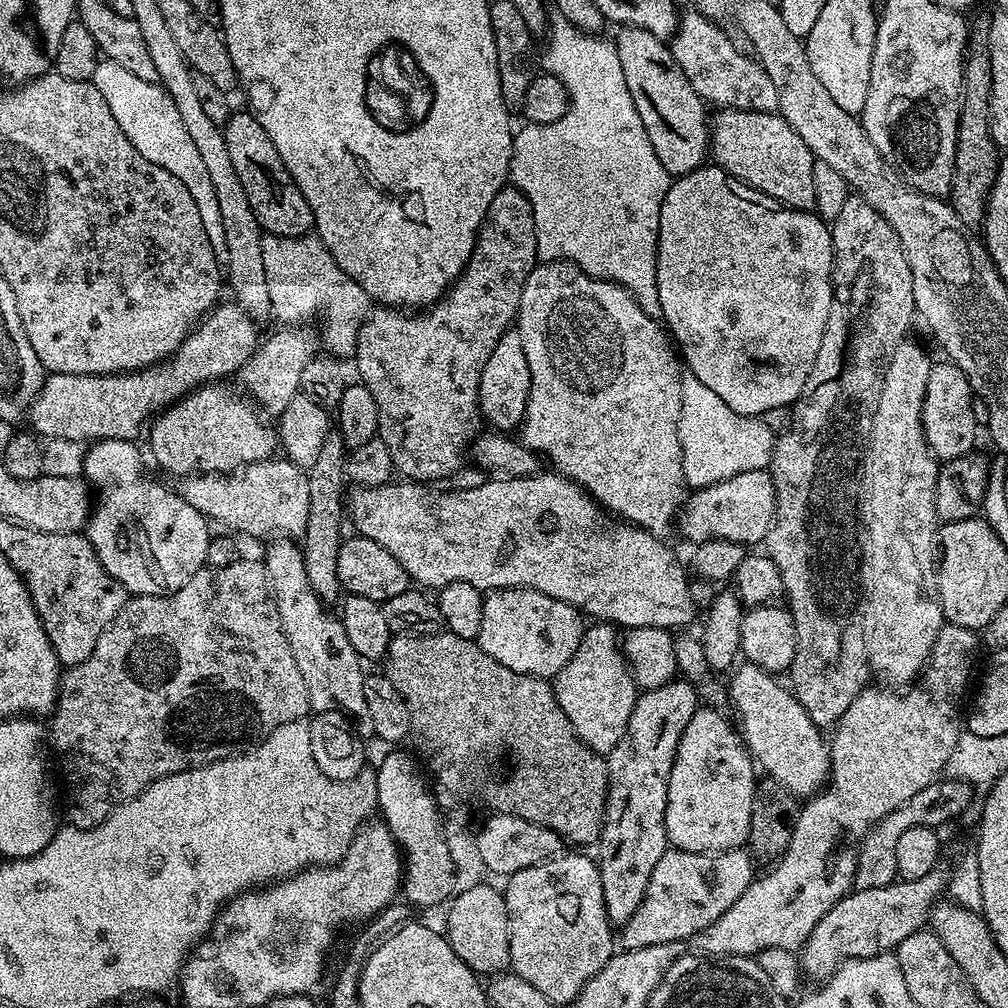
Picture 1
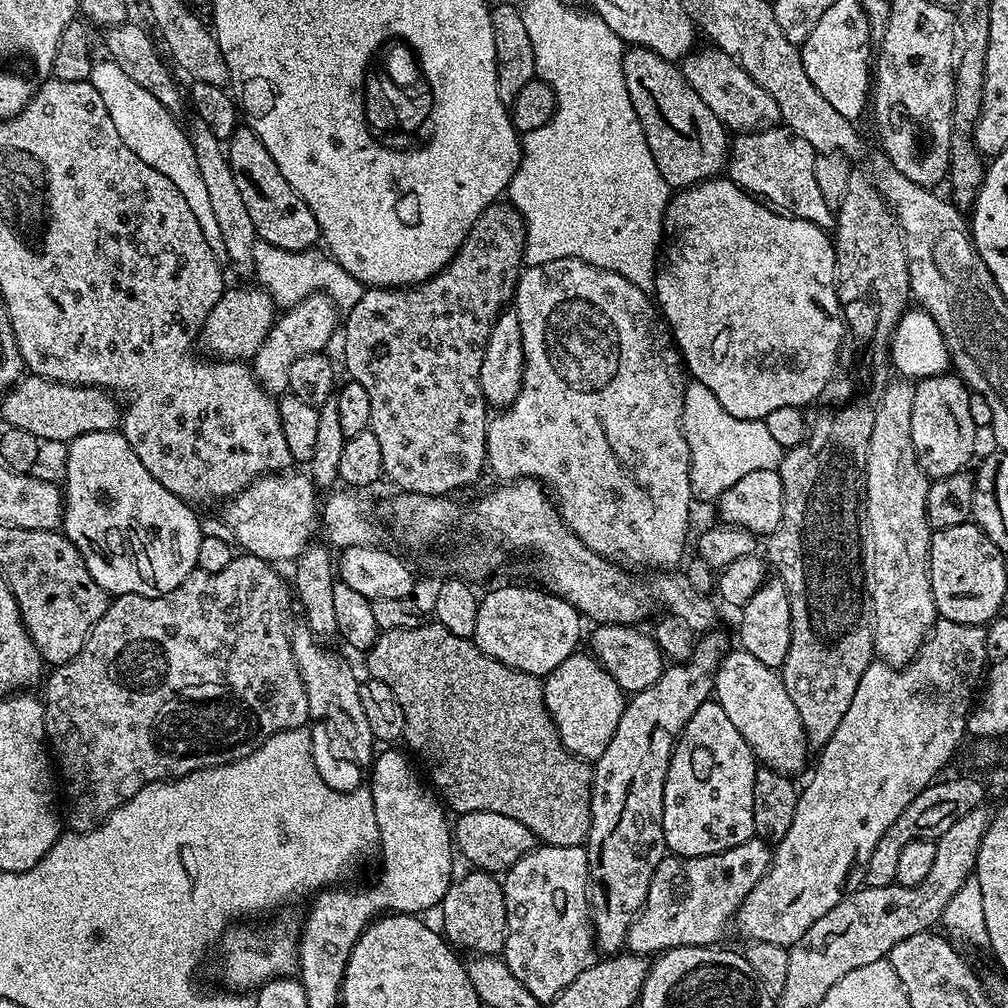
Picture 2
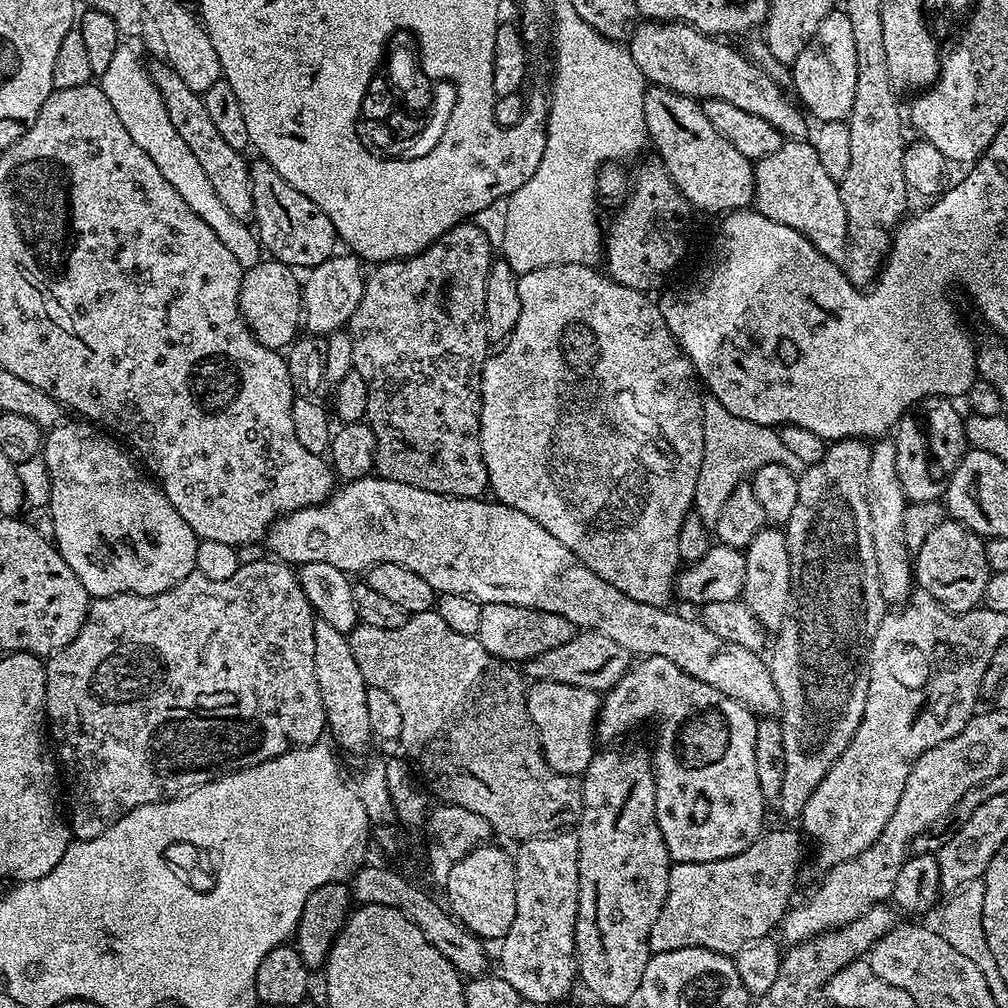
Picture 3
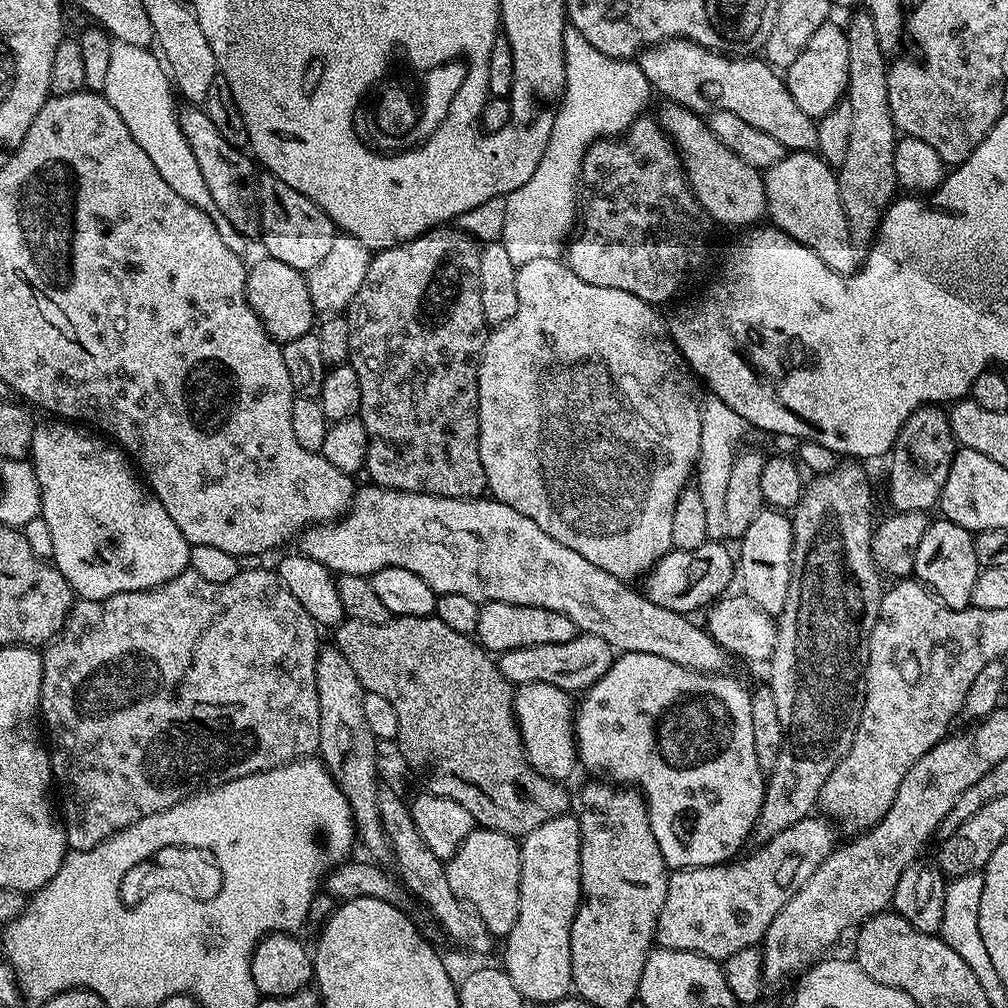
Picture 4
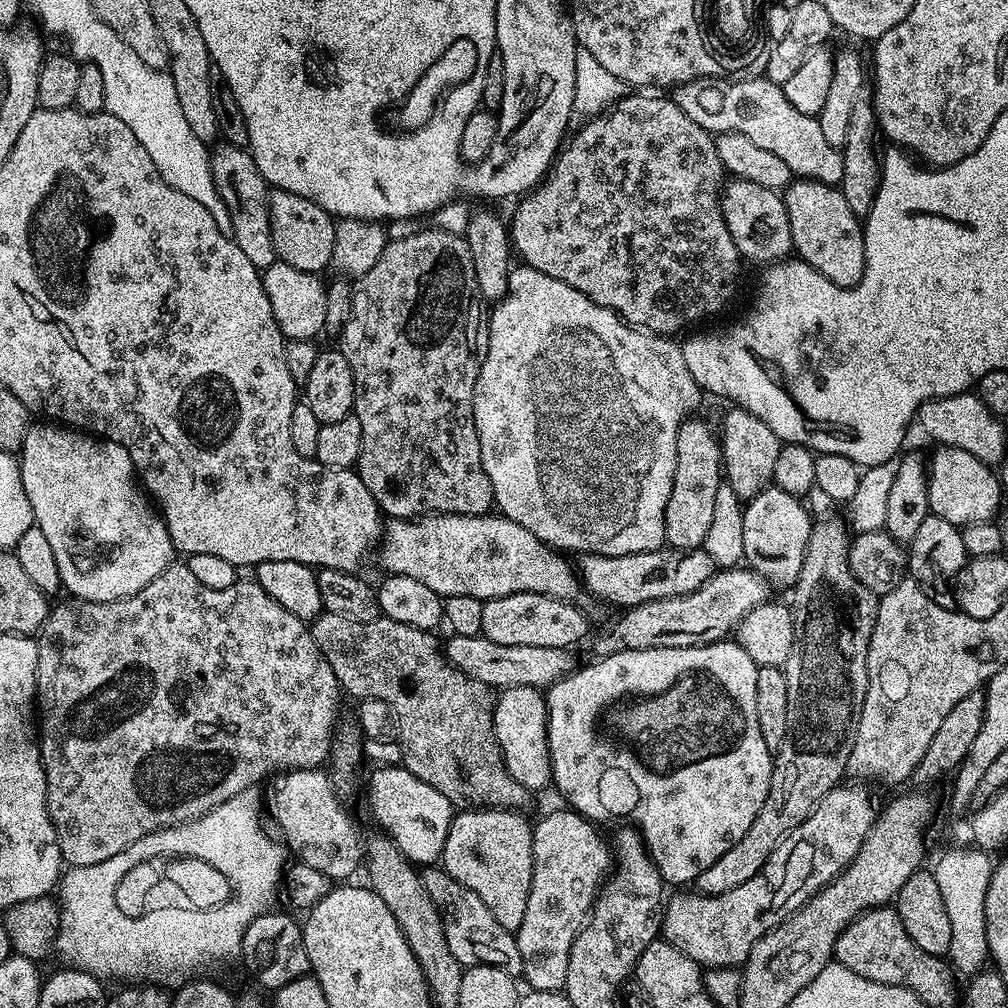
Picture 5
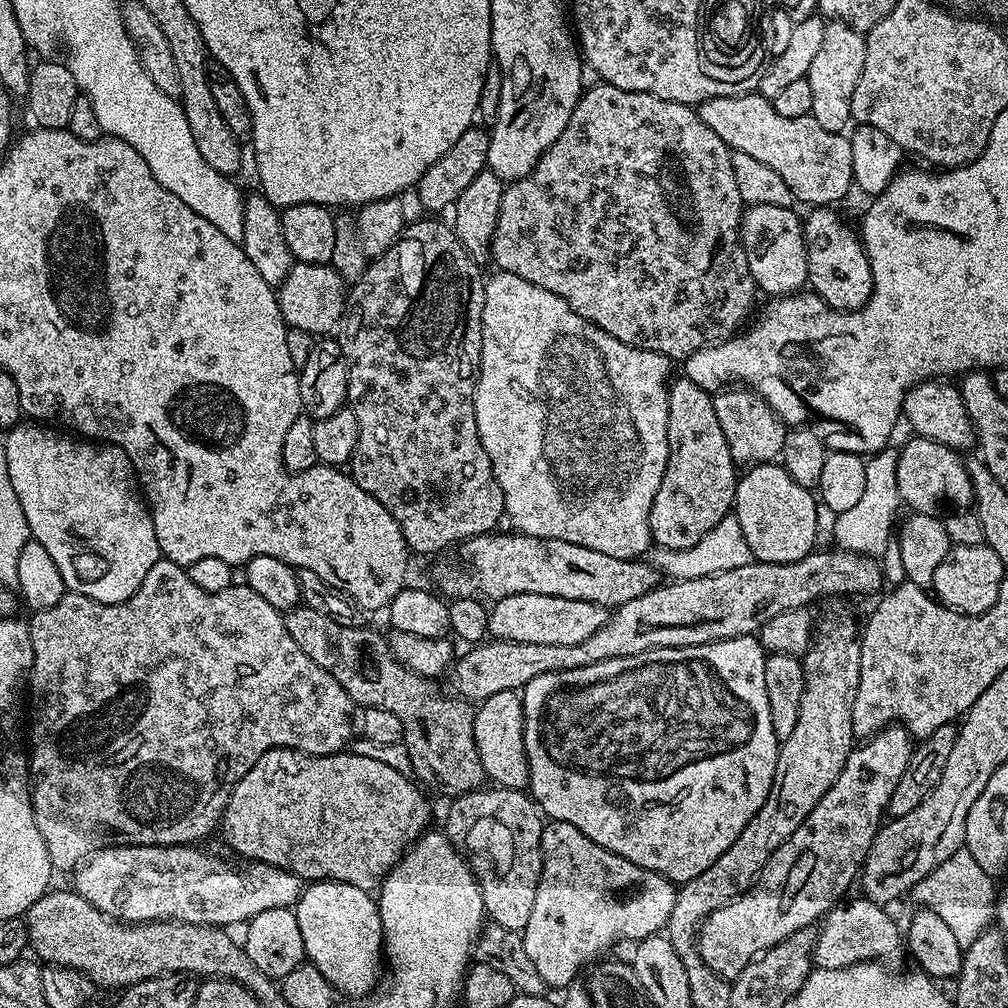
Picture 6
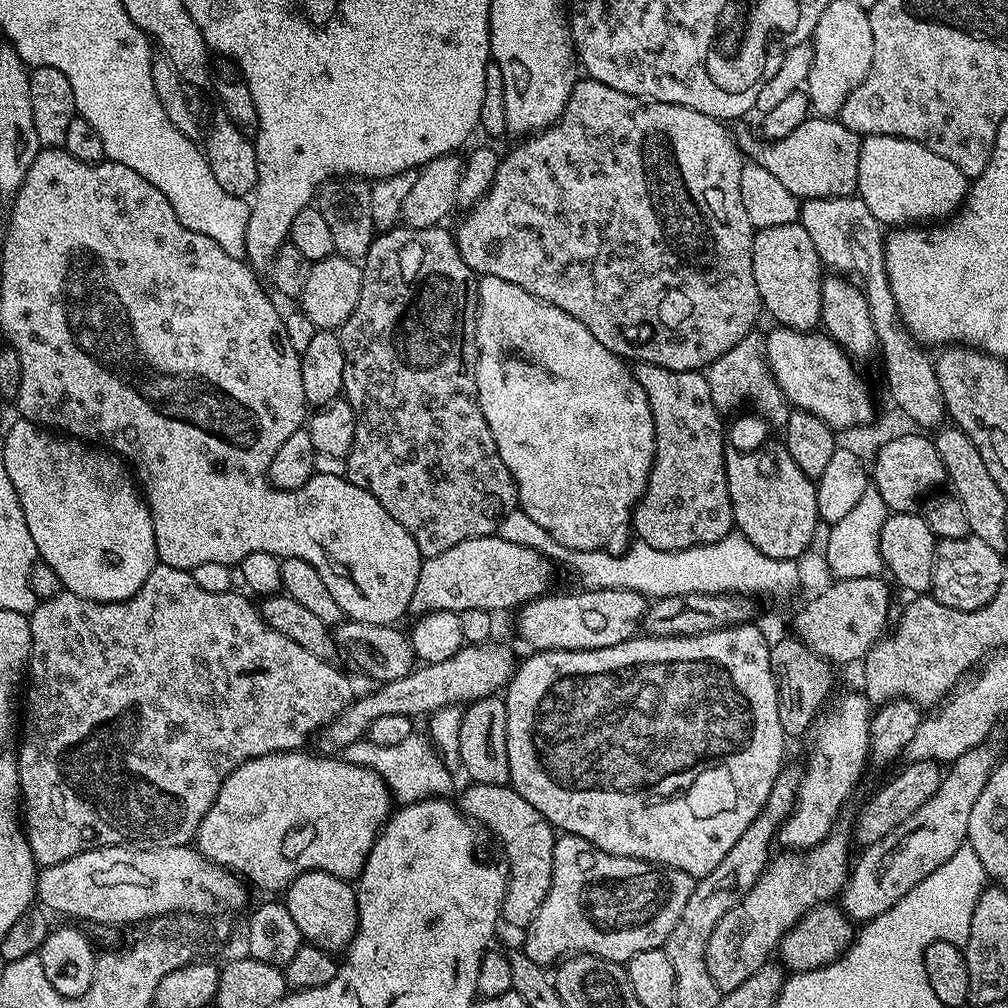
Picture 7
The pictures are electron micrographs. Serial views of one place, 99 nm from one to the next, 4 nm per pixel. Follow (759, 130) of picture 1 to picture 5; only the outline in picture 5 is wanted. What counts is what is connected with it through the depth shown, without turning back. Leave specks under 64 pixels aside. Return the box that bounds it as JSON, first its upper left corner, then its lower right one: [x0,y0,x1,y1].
[782,178,866,288]

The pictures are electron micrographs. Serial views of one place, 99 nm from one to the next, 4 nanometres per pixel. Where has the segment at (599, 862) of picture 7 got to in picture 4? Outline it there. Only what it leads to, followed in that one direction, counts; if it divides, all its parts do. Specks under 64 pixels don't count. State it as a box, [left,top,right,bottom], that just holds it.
[502,815,580,1006]

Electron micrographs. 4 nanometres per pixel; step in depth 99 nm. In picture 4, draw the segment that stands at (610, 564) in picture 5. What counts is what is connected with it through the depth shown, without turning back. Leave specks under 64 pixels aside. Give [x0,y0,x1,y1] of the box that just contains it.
[642,542,734,614]

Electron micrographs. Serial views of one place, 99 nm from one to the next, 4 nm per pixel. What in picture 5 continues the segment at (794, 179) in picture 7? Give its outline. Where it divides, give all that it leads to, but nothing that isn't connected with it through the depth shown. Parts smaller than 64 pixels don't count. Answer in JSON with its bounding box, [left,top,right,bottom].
[674,78,844,185]

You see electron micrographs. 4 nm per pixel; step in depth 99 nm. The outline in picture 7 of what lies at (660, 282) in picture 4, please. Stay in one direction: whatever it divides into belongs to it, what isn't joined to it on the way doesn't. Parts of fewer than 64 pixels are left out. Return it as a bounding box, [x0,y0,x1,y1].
[454,78,762,372]

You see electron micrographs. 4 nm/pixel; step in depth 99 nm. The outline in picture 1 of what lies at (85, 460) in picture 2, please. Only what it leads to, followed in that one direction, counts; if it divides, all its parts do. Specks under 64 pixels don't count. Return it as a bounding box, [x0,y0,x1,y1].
[86,482,209,596]

